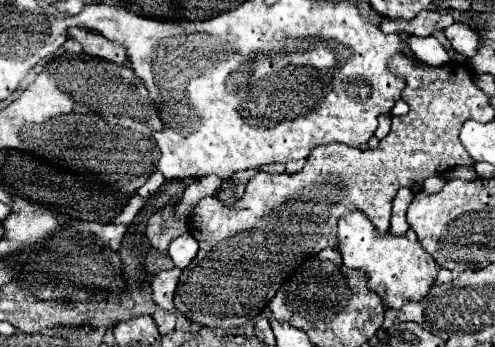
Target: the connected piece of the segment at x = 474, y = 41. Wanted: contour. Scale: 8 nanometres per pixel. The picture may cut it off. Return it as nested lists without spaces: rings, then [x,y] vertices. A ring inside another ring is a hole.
[[[453,23],[445,29],[447,39],[451,41],[453,49],[461,55],[465,55],[467,59],[473,57],[473,53],[477,53],[479,49],[479,35],[475,29],[471,29],[465,23]]]

